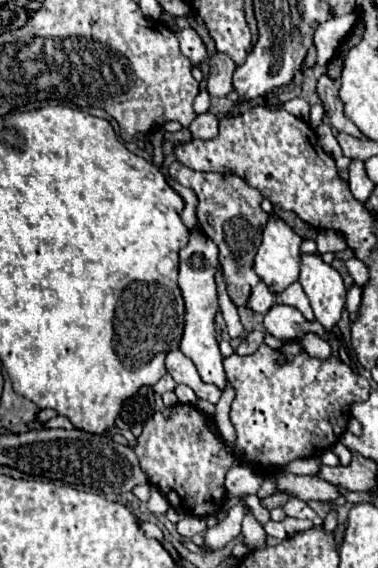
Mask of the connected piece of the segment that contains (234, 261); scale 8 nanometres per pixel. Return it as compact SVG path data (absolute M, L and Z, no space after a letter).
M177 160L169 166L169 176L179 184L195 190L199 198L199 206L197 206L199 226L219 246L219 262L227 282L227 294L237 306L243 306L251 294L251 288L259 282L259 276L253 270L253 258L261 244L261 234L269 216L261 208L261 200L263 200L261 192L249 186L237 174L197 172L183 166Z

